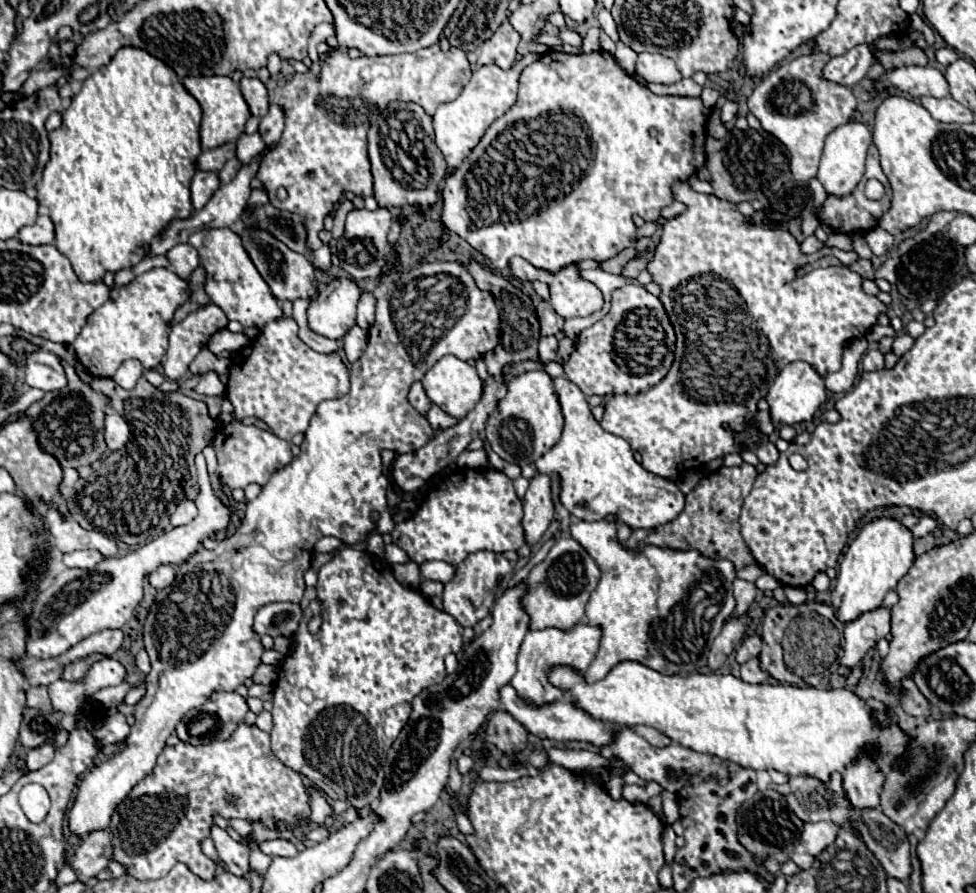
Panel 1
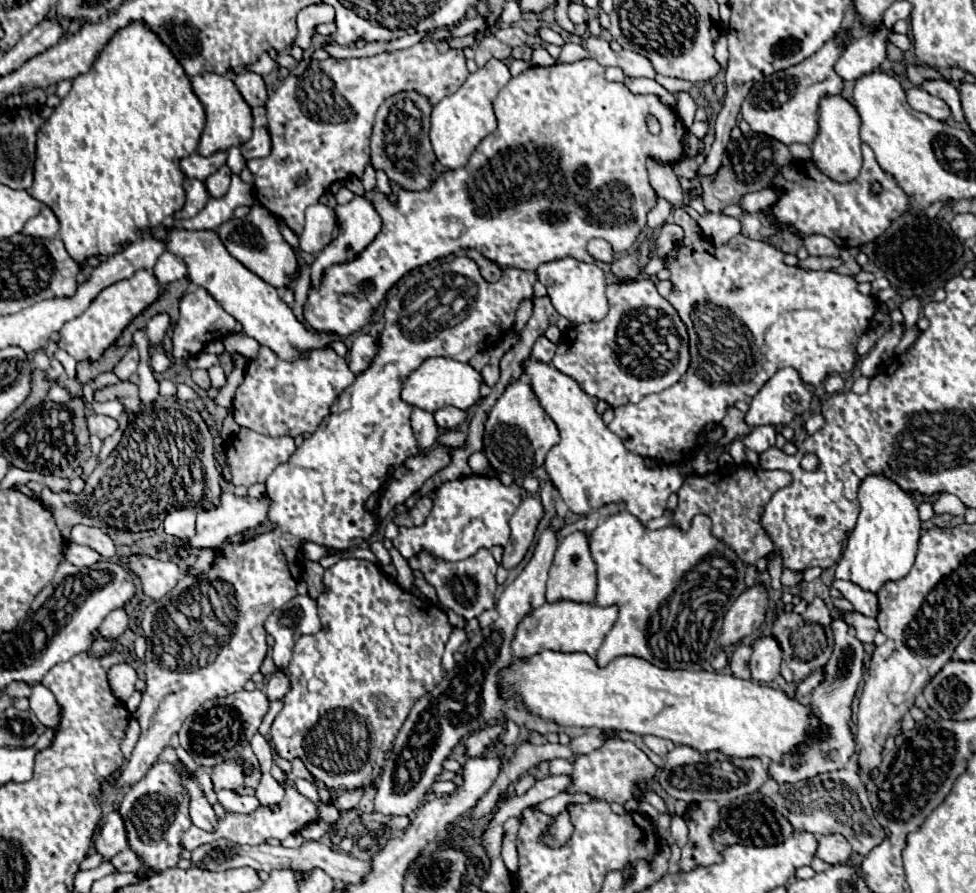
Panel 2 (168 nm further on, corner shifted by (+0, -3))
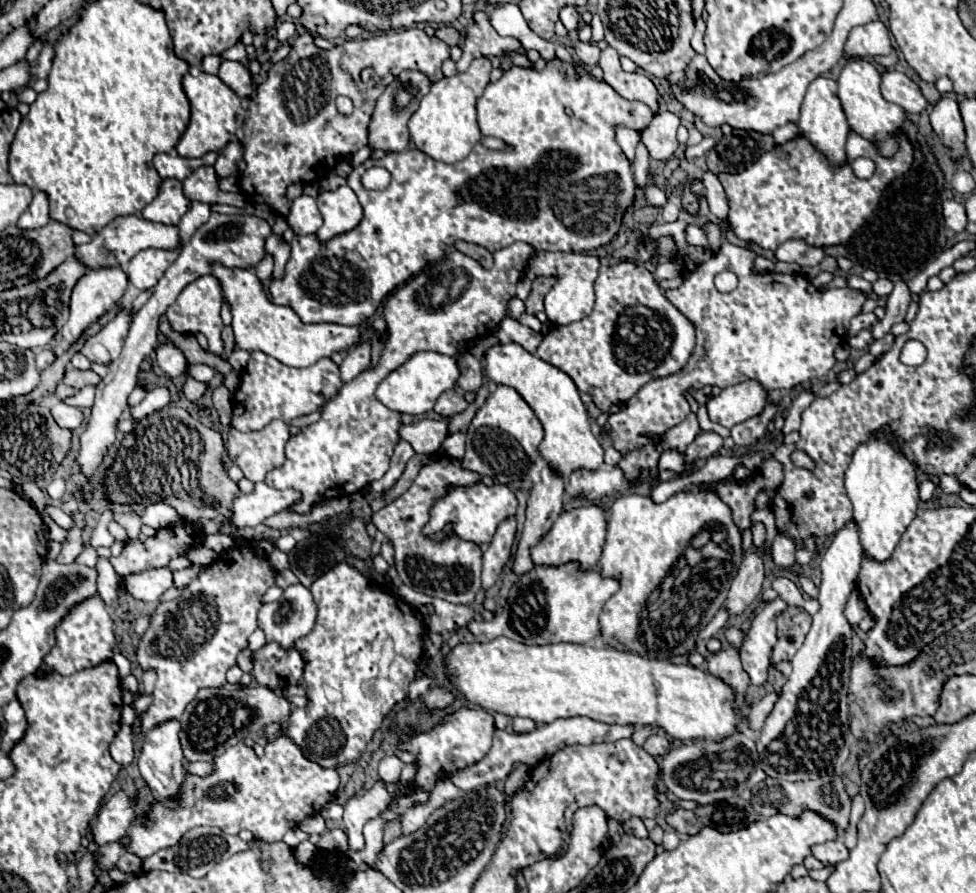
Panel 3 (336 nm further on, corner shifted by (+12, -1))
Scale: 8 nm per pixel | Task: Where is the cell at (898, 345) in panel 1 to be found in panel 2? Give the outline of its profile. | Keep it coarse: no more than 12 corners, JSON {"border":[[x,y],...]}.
{"border":[[919,298],[901,304],[905,330],[913,328],[919,318]]}

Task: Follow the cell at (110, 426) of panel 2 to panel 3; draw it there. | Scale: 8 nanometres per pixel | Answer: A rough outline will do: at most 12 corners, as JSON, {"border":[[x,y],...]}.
{"border":[[65,402],[51,406],[51,414],[61,428],[77,430],[83,424],[79,408]]}

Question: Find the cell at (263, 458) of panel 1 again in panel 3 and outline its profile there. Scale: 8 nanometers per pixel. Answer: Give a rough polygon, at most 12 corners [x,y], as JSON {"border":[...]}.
{"border":[[289,426],[229,432],[229,458],[251,482],[283,466]]}

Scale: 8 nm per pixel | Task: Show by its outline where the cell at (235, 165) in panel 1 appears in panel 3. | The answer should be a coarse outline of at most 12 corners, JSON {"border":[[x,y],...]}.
{"border":[[201,166],[185,178],[189,200],[217,204],[213,166]]}

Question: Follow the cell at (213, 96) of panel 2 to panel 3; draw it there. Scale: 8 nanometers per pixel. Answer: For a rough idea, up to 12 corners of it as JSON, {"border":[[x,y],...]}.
{"border":[[187,72],[191,120],[177,142],[201,158],[235,138],[247,116],[219,76]]}

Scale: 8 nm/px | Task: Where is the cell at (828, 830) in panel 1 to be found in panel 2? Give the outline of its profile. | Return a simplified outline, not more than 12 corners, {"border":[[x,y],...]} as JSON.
{"border":[[841,834],[819,836],[817,858],[829,864],[847,862],[849,842]]}

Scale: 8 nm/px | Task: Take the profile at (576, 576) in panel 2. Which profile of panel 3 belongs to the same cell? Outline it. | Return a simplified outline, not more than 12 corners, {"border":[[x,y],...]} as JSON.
{"border":[[567,510],[529,550],[537,564],[599,564],[607,512]]}

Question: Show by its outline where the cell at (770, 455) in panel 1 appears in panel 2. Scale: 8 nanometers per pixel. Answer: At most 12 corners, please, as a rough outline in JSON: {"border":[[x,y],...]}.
{"border":[[757,426],[743,438],[745,446],[765,452],[775,446],[775,428]]}

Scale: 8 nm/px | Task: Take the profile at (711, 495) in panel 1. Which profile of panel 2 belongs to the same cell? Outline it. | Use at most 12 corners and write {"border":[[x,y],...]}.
{"border":[[739,464],[691,474],[675,524],[711,534],[753,566],[773,552],[761,508],[789,472]]}

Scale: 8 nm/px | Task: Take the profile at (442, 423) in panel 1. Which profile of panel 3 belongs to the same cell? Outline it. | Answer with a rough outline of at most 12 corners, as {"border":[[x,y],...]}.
{"border":[[457,390],[439,396],[435,412],[451,418],[467,408],[467,400]]}

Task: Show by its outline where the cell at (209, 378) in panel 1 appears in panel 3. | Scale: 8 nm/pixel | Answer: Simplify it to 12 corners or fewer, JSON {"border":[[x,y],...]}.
{"border":[[155,388],[131,408],[135,420],[163,410],[171,402],[167,388]]}

